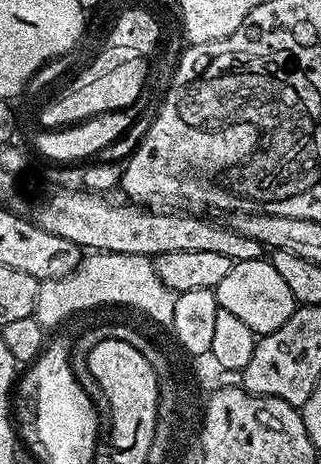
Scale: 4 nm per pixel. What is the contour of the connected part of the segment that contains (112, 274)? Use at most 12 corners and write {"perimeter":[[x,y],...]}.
{"perimeter":[[97,252],[41,282],[49,329],[102,305],[171,326],[175,292],[147,256]]}

